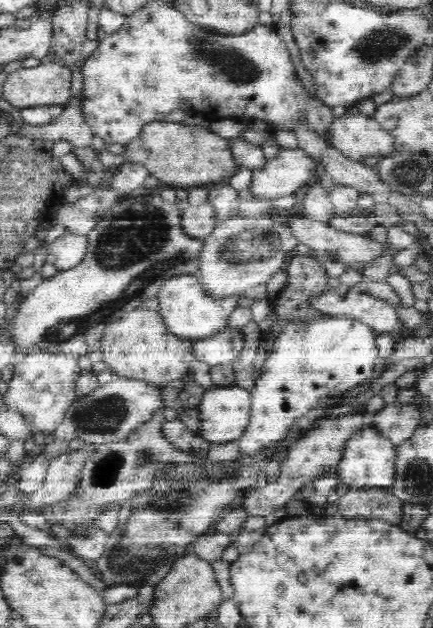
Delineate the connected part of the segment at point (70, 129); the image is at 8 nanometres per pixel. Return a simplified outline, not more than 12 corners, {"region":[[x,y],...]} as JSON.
{"region":[[81,91],[49,124],[24,121],[19,136],[91,147]]}

